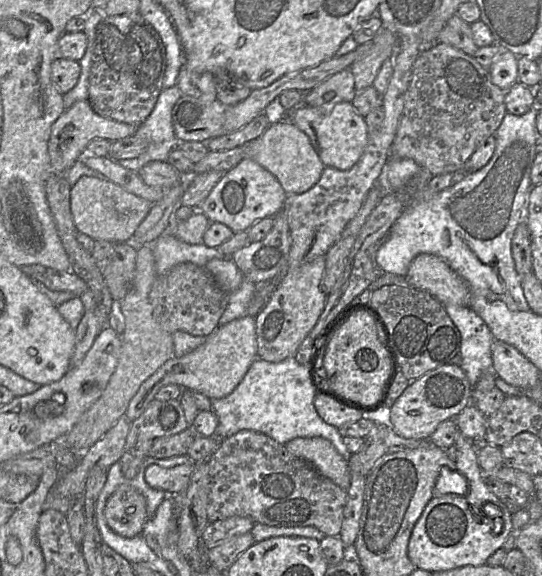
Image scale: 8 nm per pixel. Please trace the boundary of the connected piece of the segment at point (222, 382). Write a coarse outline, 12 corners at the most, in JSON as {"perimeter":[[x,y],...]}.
{"perimeter":[[255,317],[219,325],[143,382],[136,420],[168,384],[226,397],[257,357]]}

